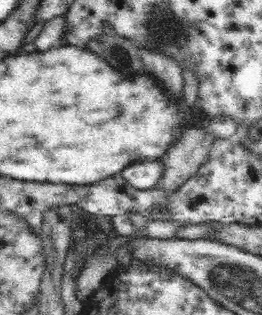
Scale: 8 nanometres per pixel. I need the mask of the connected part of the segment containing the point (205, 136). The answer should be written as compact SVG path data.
M205 124L190 128L190 132L186 132L186 140L182 140L182 144L178 144L170 156L162 156L165 172L154 187L162 187L168 192L177 191L181 184L207 162L214 142L216 136L208 131Z

